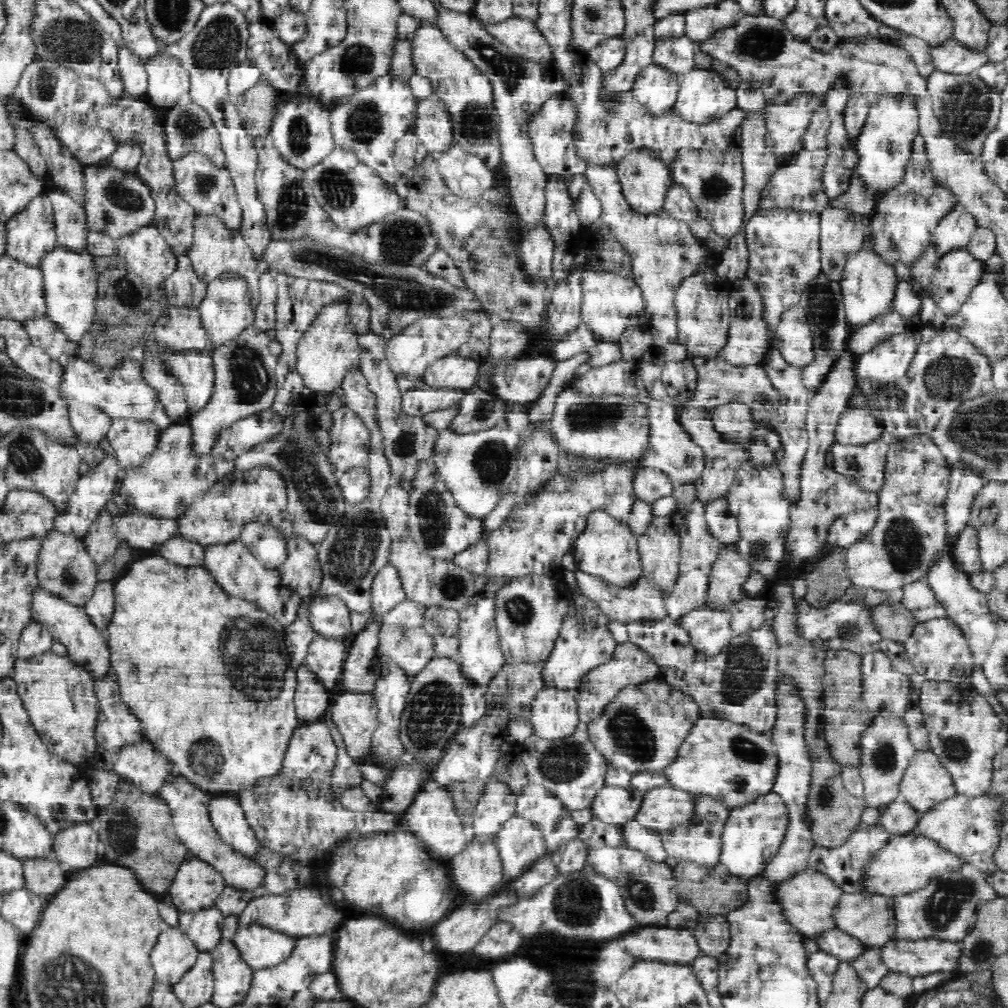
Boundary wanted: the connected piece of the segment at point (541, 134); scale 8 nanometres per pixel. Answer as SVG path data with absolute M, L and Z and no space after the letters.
M563 94L552 95L547 98L540 105L540 108L529 116L525 131L532 143L534 157L548 179L559 176L561 180L567 181L575 174L582 174L588 167L576 155L573 143L575 118L574 103Z

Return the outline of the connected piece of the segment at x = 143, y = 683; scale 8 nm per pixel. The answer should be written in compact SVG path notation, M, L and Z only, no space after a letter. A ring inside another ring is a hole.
M153 552L146 553L146 556L138 560L133 560L124 576L114 582L114 594L116 595L114 616L112 616L112 622L108 628L109 636L106 638L109 646L110 668L118 677L122 700L128 704L130 712L140 719L146 740L150 741L153 747L165 756L171 763L174 772L185 776L192 784L210 796L236 795L254 788L261 780L271 779L272 776L282 774L288 744L296 729L303 724L295 711L294 696L297 676L294 667L290 665L284 627L256 603L249 603L241 598L226 598L229 595L217 582L214 582L212 575L203 566L180 568ZM202 744L224 746L224 750L212 752L210 746L202 746Z

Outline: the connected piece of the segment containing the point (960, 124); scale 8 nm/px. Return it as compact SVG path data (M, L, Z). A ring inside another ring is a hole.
M934 71L927 78L927 92L933 101L933 112L944 132L952 138L963 155L982 157L984 140L994 132L1003 103L1001 91L986 84L976 74L956 75Z

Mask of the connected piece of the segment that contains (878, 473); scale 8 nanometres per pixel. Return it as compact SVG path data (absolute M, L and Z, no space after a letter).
M878 439L862 446L832 444L833 469L864 490L878 493L884 482L889 445Z

